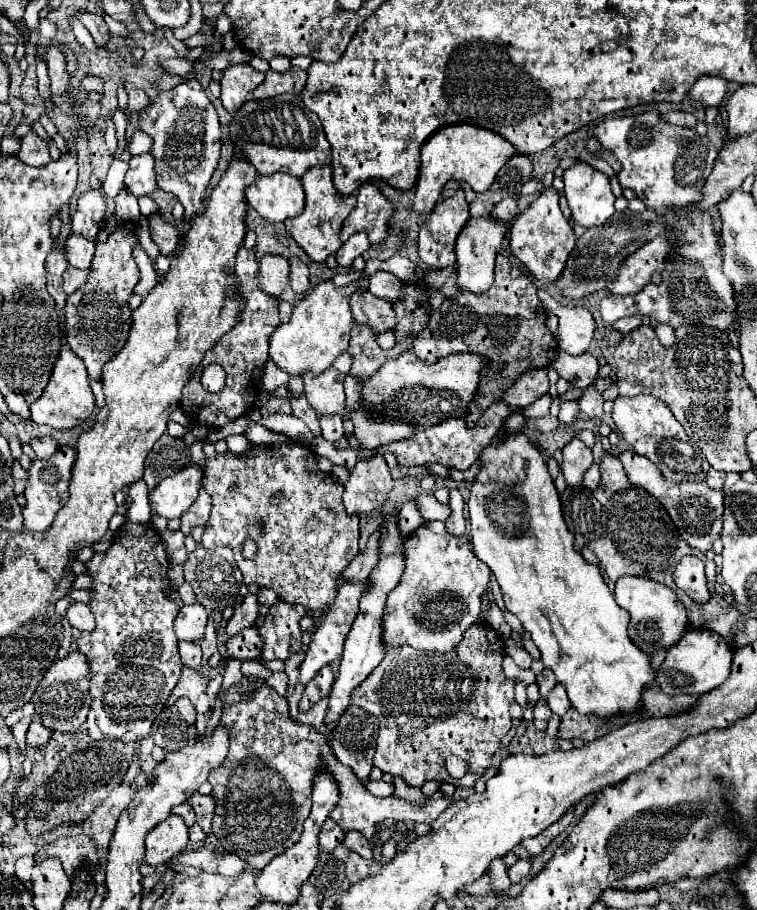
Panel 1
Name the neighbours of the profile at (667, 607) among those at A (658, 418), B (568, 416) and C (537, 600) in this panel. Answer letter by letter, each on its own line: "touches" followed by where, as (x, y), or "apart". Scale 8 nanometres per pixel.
A: apart
B: apart
C: touches (627, 626)

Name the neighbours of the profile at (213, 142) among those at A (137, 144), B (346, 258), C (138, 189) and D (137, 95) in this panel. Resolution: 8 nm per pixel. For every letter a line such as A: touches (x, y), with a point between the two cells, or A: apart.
A: touches (149, 137)
B: apart
C: touches (155, 168)
D: touches (146, 109)

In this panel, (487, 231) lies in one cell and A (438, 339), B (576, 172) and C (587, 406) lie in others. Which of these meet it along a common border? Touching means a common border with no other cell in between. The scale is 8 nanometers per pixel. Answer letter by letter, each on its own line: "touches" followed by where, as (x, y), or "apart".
A: touches (489, 286)
B: apart
C: apart

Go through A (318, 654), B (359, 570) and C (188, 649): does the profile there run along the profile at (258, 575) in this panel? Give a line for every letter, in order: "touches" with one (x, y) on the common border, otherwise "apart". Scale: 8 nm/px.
A: touches (333, 600)
B: touches (345, 567)
C: apart

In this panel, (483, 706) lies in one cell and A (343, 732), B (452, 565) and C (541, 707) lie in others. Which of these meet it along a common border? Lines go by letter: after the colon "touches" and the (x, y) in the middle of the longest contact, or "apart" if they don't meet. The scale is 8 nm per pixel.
A: touches (378, 727)
B: touches (434, 653)
C: apart

